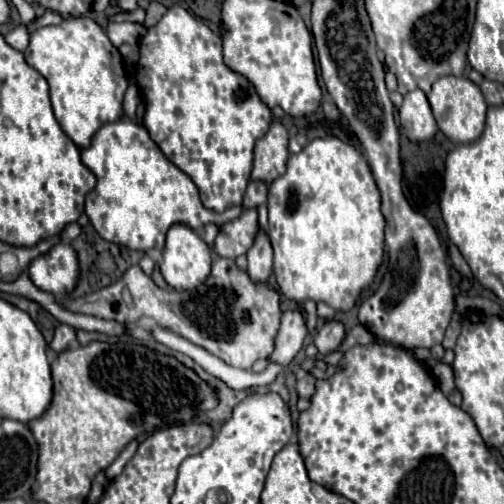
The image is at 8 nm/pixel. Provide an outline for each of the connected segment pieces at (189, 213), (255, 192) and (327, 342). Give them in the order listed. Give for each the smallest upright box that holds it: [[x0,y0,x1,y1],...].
[[80,120,214,250],[242,182,268,210],[314,320,344,356]]

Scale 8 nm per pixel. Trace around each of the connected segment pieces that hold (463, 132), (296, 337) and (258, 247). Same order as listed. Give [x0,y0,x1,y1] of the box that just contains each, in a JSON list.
[[428,76,488,144],[268,310,308,368],[248,232,272,282]]

